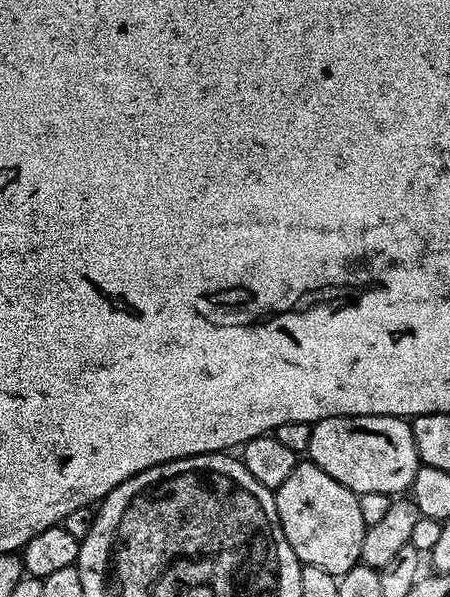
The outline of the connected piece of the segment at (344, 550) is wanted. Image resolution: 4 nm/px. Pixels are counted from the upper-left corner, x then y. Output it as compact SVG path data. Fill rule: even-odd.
M298 462L295 470L275 489L283 534L302 564L319 566L335 577L346 576L361 559L367 525L359 510L358 493L335 482L331 474L312 462Z

